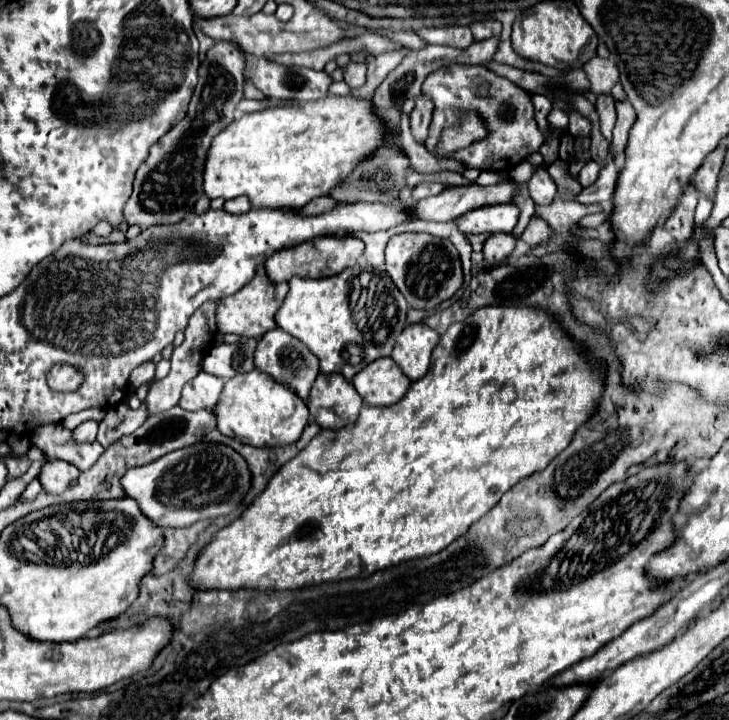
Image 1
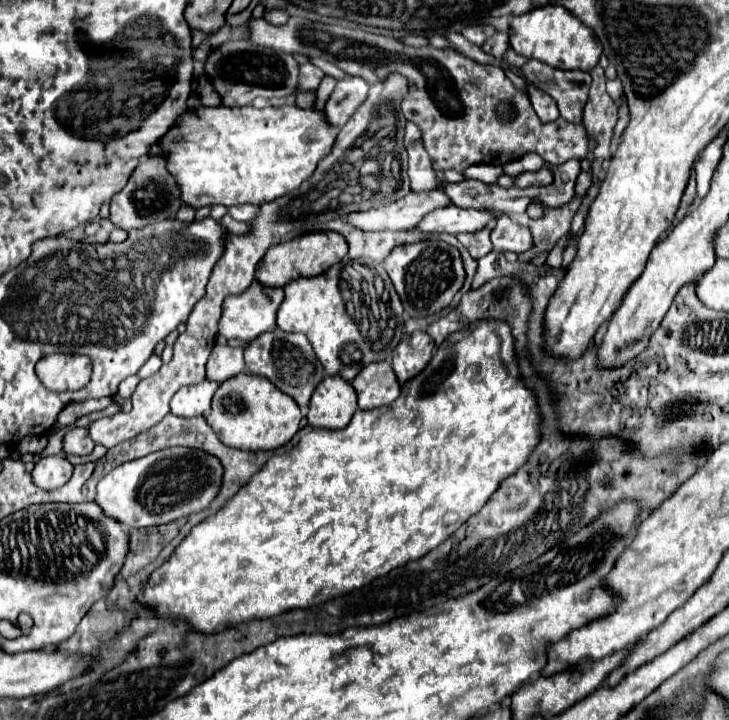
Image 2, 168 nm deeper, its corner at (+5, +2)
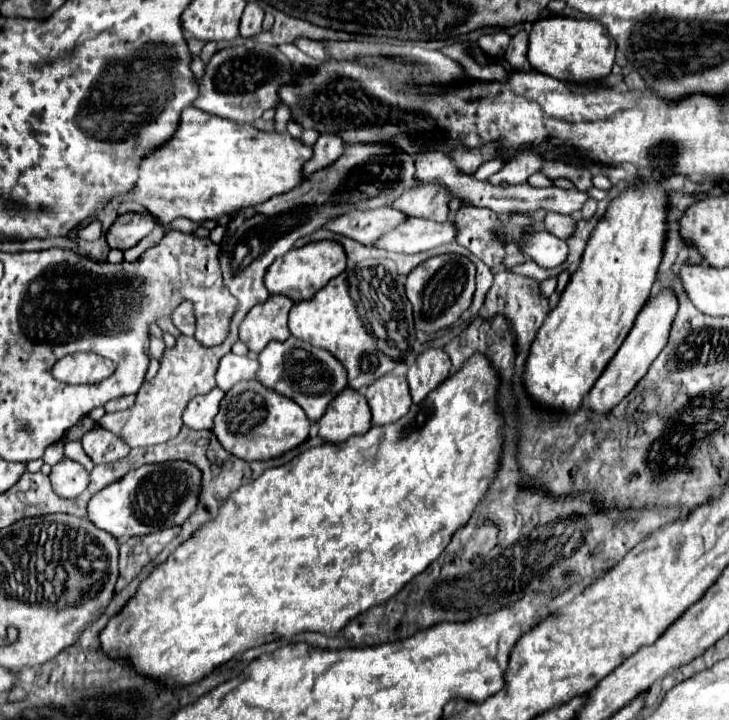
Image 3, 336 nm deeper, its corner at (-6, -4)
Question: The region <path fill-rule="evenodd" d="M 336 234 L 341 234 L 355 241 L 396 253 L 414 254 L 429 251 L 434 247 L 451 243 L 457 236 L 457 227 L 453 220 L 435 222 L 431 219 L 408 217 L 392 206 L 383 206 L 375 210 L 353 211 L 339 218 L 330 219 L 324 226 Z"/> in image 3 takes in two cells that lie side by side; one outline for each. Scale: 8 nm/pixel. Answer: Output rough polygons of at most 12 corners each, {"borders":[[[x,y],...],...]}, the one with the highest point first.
{"borders":[[[392,206],[353,211],[324,226],[374,246],[408,218]],[[408,217],[374,247],[414,254],[451,243],[453,220]]]}

